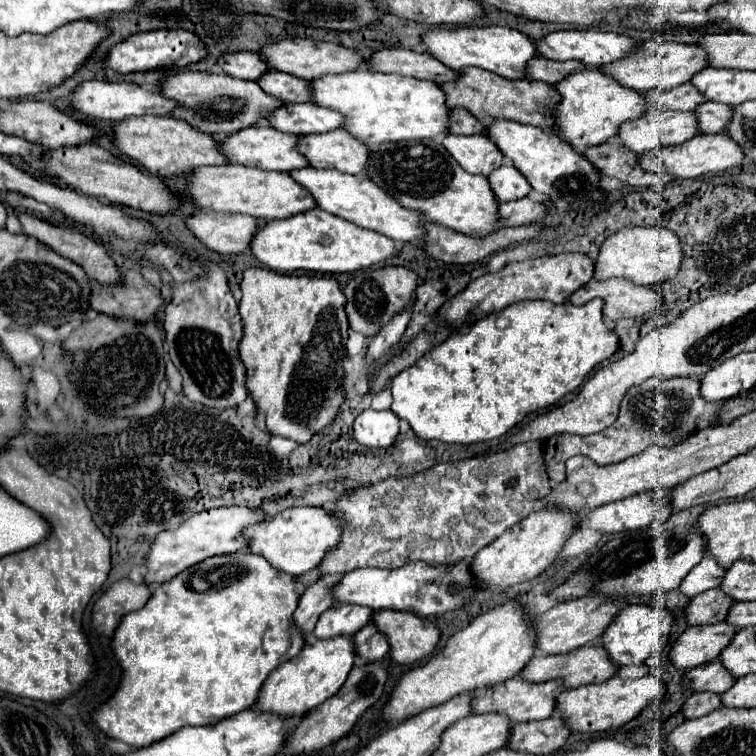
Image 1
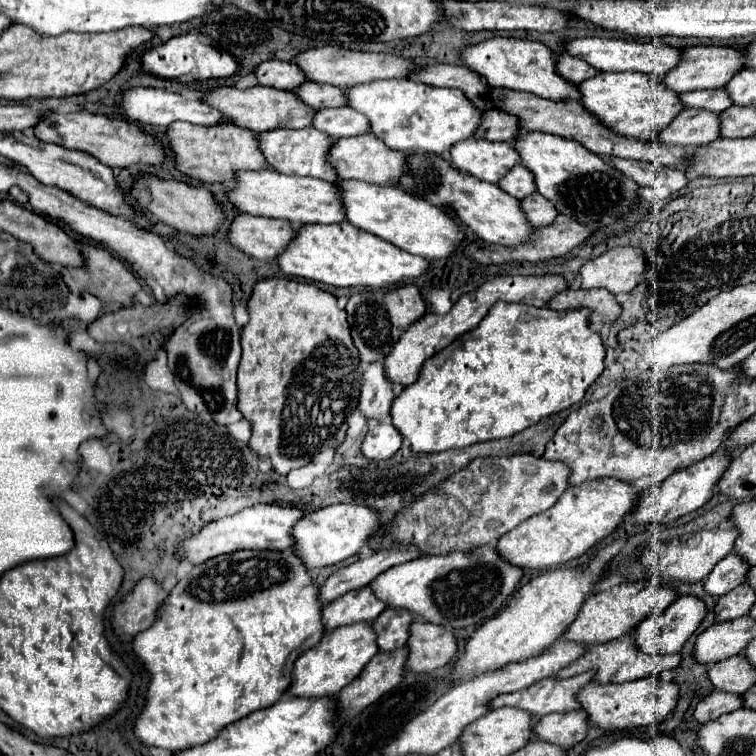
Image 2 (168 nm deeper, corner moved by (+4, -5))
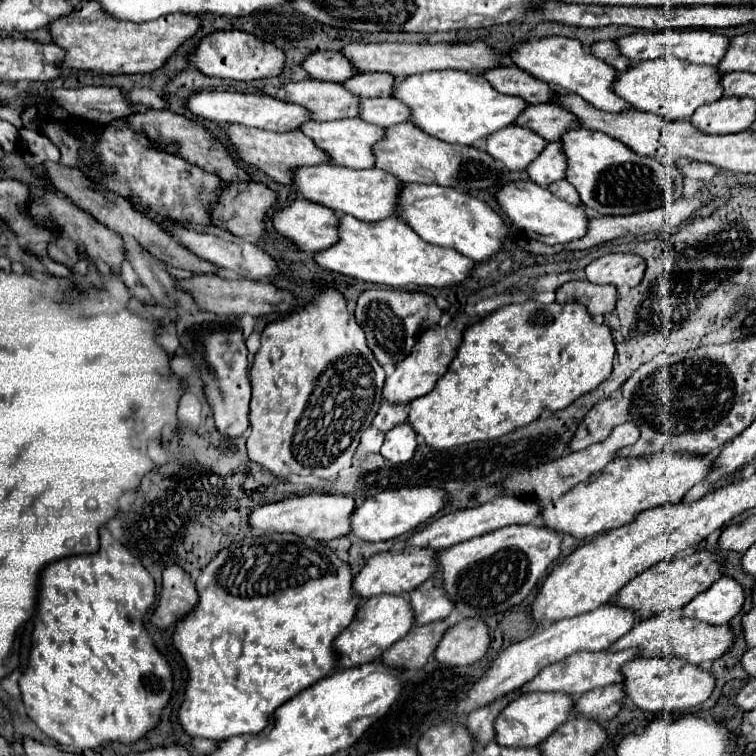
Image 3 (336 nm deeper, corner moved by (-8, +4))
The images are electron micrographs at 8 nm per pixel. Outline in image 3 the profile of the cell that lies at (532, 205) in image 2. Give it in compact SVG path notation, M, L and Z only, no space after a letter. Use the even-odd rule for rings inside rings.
M562 179L562 181L554 181L548 189L550 189L556 197L566 199L566 201L572 203L572 205L580 205L580 203L582 203L582 201L580 201L580 195L576 193L576 189L574 189L566 179Z

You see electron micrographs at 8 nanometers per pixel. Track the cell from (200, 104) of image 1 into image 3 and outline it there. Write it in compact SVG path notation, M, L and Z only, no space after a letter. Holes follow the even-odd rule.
M298 81L284 87L288 101L306 107L314 121L340 121L360 117L360 97L344 89L340 83L328 81Z

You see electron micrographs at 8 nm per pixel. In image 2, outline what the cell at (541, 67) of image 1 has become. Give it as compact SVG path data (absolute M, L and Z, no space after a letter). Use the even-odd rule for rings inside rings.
M562 54L562 56L558 58L558 62L556 62L556 72L558 72L564 80L568 80L568 82L572 82L572 84L580 84L582 80L592 78L592 76L598 74L598 72L596 72L592 66L588 66L584 60L580 60L580 58L576 58L576 56L570 56L570 54Z

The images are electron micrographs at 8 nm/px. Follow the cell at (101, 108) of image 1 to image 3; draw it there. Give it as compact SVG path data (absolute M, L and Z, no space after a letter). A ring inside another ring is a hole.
M200 91L190 95L188 111L218 123L240 123L246 127L258 127L266 131L298 131L304 123L310 121L308 109L302 105L286 103L268 95L250 95L250 93L236 93L236 91Z

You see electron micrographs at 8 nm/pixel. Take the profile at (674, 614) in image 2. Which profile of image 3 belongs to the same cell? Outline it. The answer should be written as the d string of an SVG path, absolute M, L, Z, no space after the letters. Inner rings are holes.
M722 577L684 607L684 617L696 617L710 625L724 625L742 611L742 605L744 587L732 577Z

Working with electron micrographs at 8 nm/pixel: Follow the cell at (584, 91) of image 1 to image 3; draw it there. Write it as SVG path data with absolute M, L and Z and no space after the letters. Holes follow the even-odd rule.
M664 57L656 61L640 61L634 63L626 73L618 75L614 81L614 91L620 93L622 99L632 103L638 111L648 111L664 117L666 121L688 119L700 105L712 103L724 95L724 87L720 85L720 73L710 65L692 65L688 61L680 61L676 57Z

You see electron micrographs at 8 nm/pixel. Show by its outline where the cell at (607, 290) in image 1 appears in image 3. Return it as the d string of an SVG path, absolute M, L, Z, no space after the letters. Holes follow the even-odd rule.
M570 281L556 289L558 303L582 303L592 317L606 315L616 305L616 287L594 285L590 281Z

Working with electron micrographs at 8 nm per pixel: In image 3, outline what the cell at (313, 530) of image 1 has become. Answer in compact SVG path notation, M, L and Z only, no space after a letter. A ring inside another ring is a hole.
M430 485L382 491L356 507L356 511L352 513L352 533L364 541L374 541L374 543L386 541L426 523L430 517L442 511L446 503L448 503L448 493L444 493L444 489L440 487L430 487Z

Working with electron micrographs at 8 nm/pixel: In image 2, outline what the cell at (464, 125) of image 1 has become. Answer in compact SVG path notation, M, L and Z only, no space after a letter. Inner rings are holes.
M486 110L482 112L482 122L476 130L476 138L486 140L502 140L502 142L514 142L518 134L518 120L506 112L500 110Z

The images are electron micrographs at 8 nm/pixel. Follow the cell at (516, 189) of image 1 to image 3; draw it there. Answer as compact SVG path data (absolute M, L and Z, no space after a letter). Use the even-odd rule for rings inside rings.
M548 143L536 161L528 165L528 175L534 183L548 187L550 183L564 179L564 171L568 167L568 159L564 159L562 143Z

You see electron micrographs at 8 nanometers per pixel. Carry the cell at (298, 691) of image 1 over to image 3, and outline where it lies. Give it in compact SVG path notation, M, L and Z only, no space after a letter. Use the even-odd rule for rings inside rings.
M386 593L380 597L370 597L368 601L364 601L364 605L360 605L358 615L350 623L350 627L344 633L340 633L338 639L334 641L336 643L334 649L340 655L338 667L348 669L354 665L378 661L382 657L382 653L390 645L400 641L412 627L414 627L414 613L412 613L412 605L410 605L410 597L386 595Z

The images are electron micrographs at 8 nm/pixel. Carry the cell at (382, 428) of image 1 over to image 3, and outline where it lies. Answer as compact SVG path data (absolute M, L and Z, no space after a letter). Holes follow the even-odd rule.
M408 423L396 425L386 437L382 445L382 455L390 463L406 463L414 457L416 451L416 433Z

